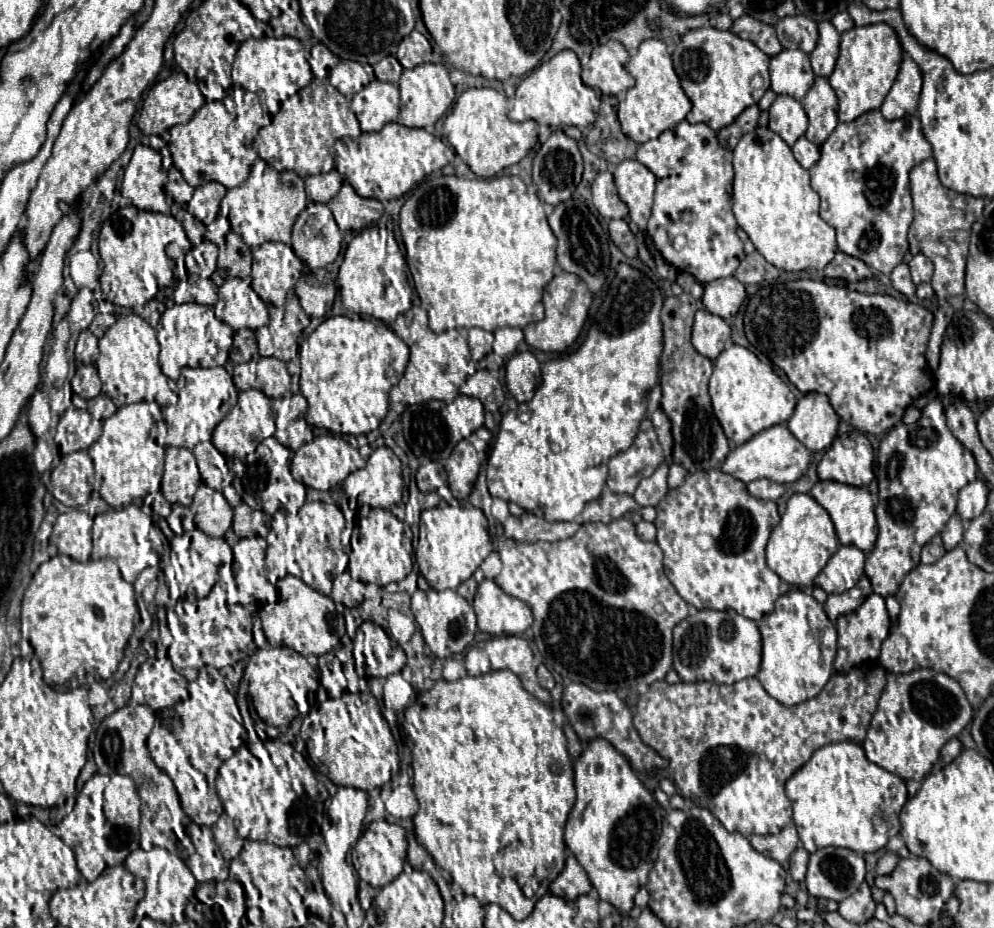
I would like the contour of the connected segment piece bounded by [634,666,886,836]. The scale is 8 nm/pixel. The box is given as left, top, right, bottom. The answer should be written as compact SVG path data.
M882 666L854 668L844 674L836 672L816 698L788 708L774 700L756 678L746 678L732 686L710 682L654 682L636 704L634 728L646 746L668 760L666 770L672 774L682 796L688 798L688 794L692 794L698 798L700 806L708 808L728 832L740 832L742 836L776 834L792 820L792 806L784 794L786 780L806 764L822 744L844 740L861 744L884 686L886 670Z

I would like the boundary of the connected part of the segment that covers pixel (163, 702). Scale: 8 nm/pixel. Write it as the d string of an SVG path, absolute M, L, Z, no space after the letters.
M148 658L140 664L127 704L142 704L152 710L162 710L182 700L188 700L188 680L174 670L168 658Z

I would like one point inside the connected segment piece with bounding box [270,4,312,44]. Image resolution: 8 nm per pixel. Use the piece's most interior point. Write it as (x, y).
(289, 23)

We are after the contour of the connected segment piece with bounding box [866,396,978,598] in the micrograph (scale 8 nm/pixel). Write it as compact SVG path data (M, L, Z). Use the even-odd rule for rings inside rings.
M932 398L916 424L896 424L878 448L878 542L866 560L866 576L882 598L894 596L904 576L920 564L922 546L944 530L956 512L958 490L978 474L974 456L946 426L942 400Z

